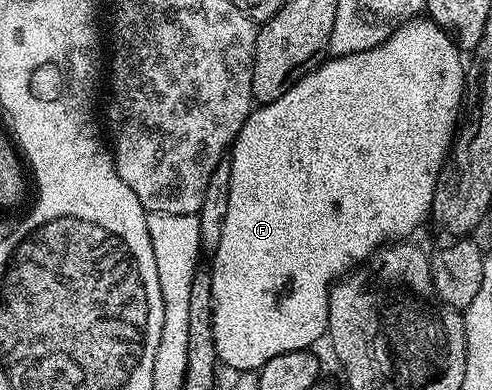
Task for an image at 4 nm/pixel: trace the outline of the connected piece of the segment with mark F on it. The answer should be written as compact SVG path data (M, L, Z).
M416 16L396 26L395 31L380 46L365 52L353 52L328 57L301 80L297 80L277 100L256 105L245 120L241 132L231 144L231 179L229 180L229 212L221 244L209 263L211 272L211 328L215 356L234 372L257 372L273 356L281 352L311 350L319 337L327 334L329 296L332 285L344 274L350 274L360 262L366 262L380 246L392 240L403 240L418 228L431 213L431 203L437 197L435 181L439 169L448 161L452 141L461 118L465 58L452 35L427 16Z

